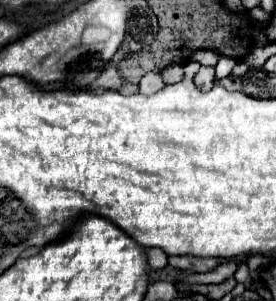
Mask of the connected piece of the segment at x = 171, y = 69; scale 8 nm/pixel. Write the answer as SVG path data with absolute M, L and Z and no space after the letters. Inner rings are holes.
M172 63L172 65L164 67L164 69L160 71L160 75L162 75L162 79L164 79L166 85L168 85L168 83L178 83L178 81L184 79L184 65L182 65L182 63Z

